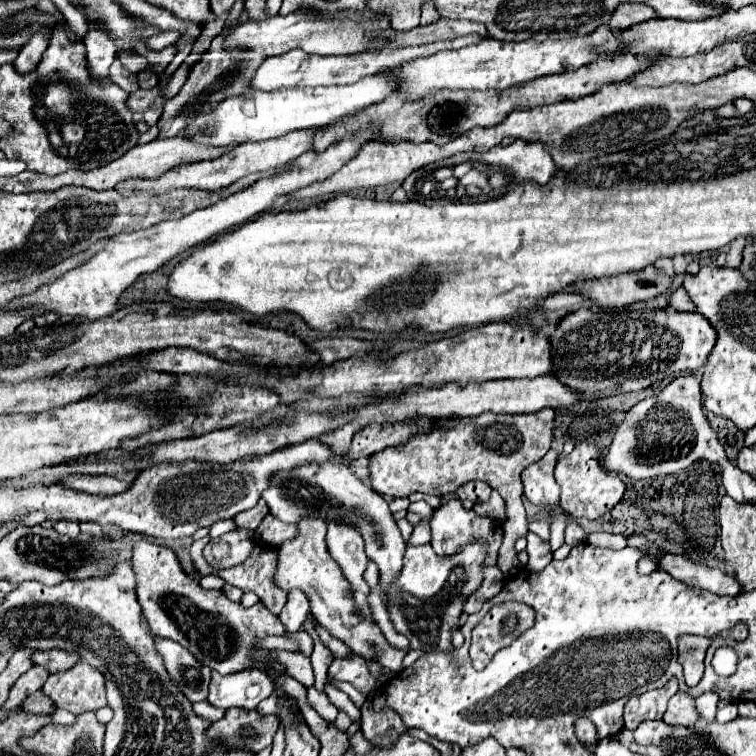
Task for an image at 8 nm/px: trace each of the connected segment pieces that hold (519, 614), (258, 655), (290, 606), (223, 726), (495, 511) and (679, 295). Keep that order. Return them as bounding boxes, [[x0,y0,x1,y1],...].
[[470,601,534,669],[254,649,314,689],[278,591,310,633],[208,709,274,753],[474,491,506,523],[670,287,696,311]]

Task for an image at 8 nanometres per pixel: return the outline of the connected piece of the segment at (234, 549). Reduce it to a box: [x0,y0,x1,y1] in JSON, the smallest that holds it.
[214,529,254,567]

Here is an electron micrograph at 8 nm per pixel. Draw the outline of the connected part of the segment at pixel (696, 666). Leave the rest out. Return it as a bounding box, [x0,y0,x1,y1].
[677,635,712,687]

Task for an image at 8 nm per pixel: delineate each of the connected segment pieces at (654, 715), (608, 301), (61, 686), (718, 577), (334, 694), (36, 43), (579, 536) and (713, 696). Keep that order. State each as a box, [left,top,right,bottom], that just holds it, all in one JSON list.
[[624,679,676,729],[574,259,674,307],[42,661,106,715],[660,555,742,595],[324,681,360,723],[14,35,48,71],[566,519,588,547],[694,692,719,727]]

